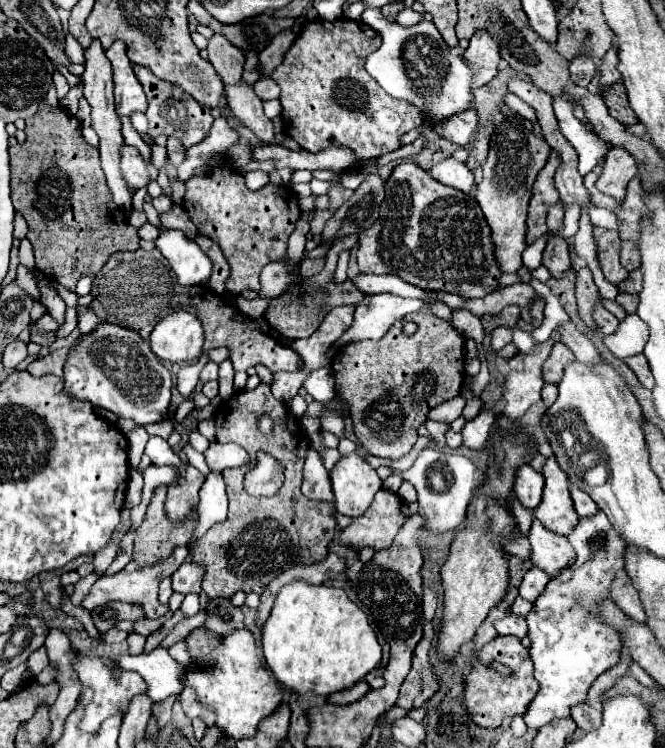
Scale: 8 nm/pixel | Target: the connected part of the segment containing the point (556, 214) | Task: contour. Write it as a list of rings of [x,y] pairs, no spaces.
[[[559,204],[549,208],[549,214],[547,214],[547,226],[549,226],[549,232],[557,232],[557,230],[563,226],[563,210],[561,210]]]

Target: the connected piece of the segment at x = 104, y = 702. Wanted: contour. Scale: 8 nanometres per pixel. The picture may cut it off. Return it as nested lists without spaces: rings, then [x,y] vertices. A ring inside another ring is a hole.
[[[79,652],[77,654],[77,666],[73,666],[73,668],[75,668],[75,674],[77,674],[83,690],[85,688],[93,690],[93,700],[85,706],[85,712],[83,712],[81,722],[79,722],[79,730],[83,730],[83,732],[97,732],[105,718],[115,716],[115,714],[125,714],[129,710],[131,698],[147,692],[147,682],[137,672],[119,670],[119,666],[107,658],[85,656]],[[117,670],[119,670],[119,674],[115,674]]]

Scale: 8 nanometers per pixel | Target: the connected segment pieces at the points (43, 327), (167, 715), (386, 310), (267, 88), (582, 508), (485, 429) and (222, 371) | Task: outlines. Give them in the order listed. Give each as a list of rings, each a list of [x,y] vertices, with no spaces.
[[[48,312],[34,323],[36,327],[43,332],[56,332],[59,329],[57,322],[55,322],[55,319]]]
[[[169,696],[167,700],[163,700],[159,704],[153,704],[153,714],[157,716],[159,726],[165,726],[171,720],[171,706],[173,706],[176,700],[177,696]]]
[[[371,294],[365,296],[363,302],[355,310],[355,322],[353,330],[349,334],[343,334],[339,338],[339,344],[351,344],[363,338],[379,340],[387,334],[387,330],[397,322],[403,320],[405,314],[417,312],[421,308],[431,308],[431,304],[425,304],[421,300],[413,298],[401,298],[395,294]]]
[[[259,78],[253,86],[255,94],[261,98],[261,100],[273,100],[273,98],[279,98],[279,86],[271,80],[271,78]]]
[[[571,486],[571,498],[573,498],[573,504],[575,504],[575,510],[579,516],[589,516],[589,514],[595,514],[597,512],[597,504],[591,500],[589,494],[585,494],[581,488],[577,486]]]
[[[487,410],[487,412],[481,412],[481,414],[475,416],[473,420],[469,420],[469,422],[463,426],[463,430],[461,430],[465,448],[469,448],[469,450],[479,450],[479,448],[483,448],[483,444],[487,442],[487,434],[489,434],[493,422],[495,422],[495,414],[489,412],[489,410]]]
[[[225,360],[219,364],[219,398],[221,400],[229,400],[235,390],[233,390],[233,366],[231,360]]]

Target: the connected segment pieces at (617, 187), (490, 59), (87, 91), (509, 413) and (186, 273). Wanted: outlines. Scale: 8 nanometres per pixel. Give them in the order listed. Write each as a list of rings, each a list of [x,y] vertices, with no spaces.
[[[613,148],[607,152],[607,160],[595,182],[595,188],[611,198],[621,200],[625,196],[625,186],[635,174],[637,174],[637,164],[633,156],[621,148]]]
[[[477,32],[469,40],[469,48],[465,50],[463,58],[465,58],[467,66],[471,68],[471,74],[473,74],[471,86],[473,88],[485,86],[497,74],[497,66],[501,62],[499,46],[497,46],[497,42],[493,42],[493,38],[487,32]]]
[[[97,40],[91,42],[91,46],[85,50],[85,72],[81,76],[83,80],[83,96],[87,98],[87,102],[91,104],[91,128],[97,132],[101,146],[101,166],[103,172],[107,176],[107,186],[113,192],[113,200],[117,206],[121,206],[123,210],[131,210],[131,194],[127,190],[127,184],[121,178],[121,170],[119,170],[119,150],[121,150],[121,120],[115,112],[115,104],[113,104],[113,80],[111,80],[111,66],[109,60],[105,58],[105,50],[101,48],[101,44],[97,44]]]
[[[545,340],[533,348],[533,352],[523,354],[519,352],[509,360],[509,374],[505,378],[505,408],[501,414],[511,418],[513,422],[519,422],[525,410],[541,400],[541,388],[543,388],[543,378],[541,378],[541,366],[549,358],[553,348],[553,340]]]
[[[167,230],[155,240],[159,252],[169,260],[179,284],[195,286],[211,276],[211,260],[181,230]]]

